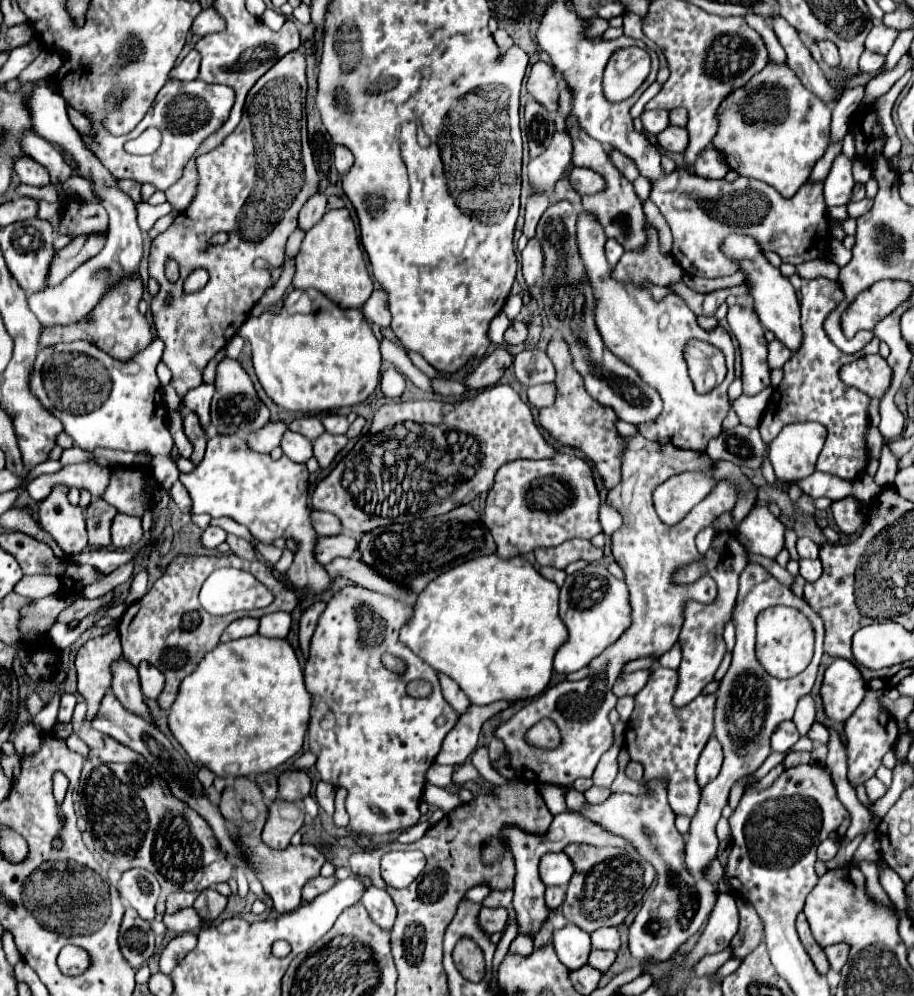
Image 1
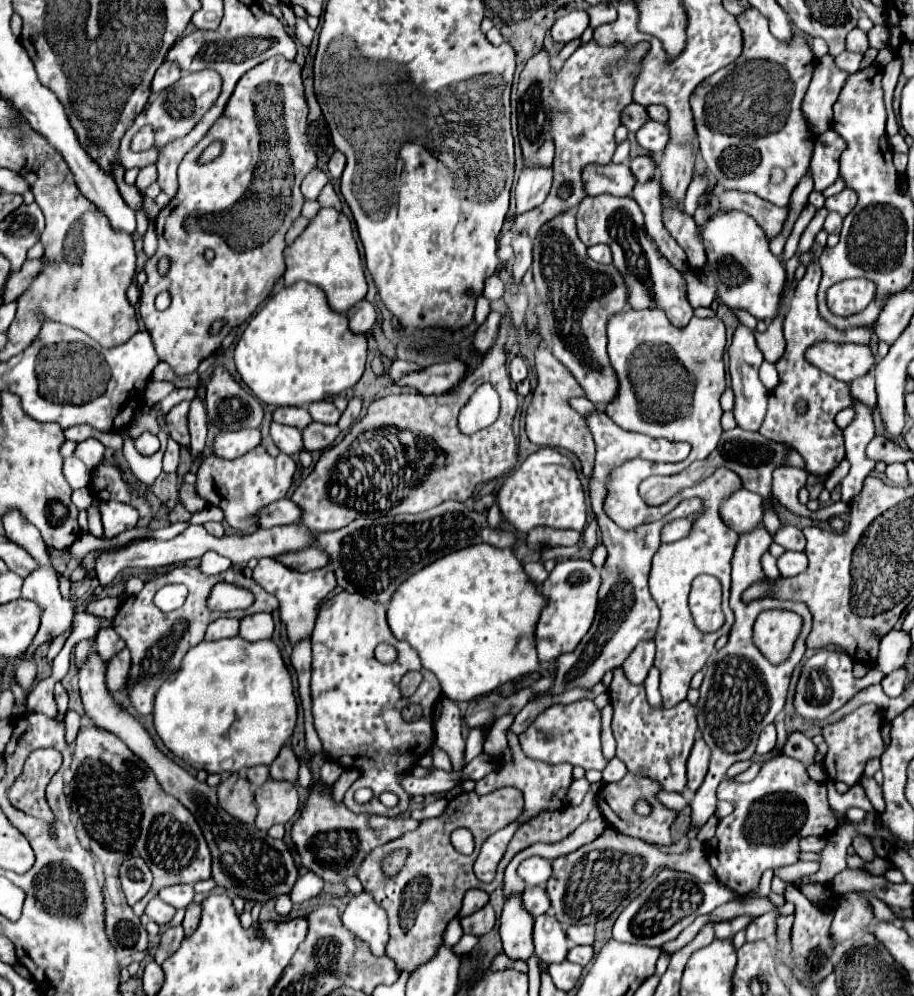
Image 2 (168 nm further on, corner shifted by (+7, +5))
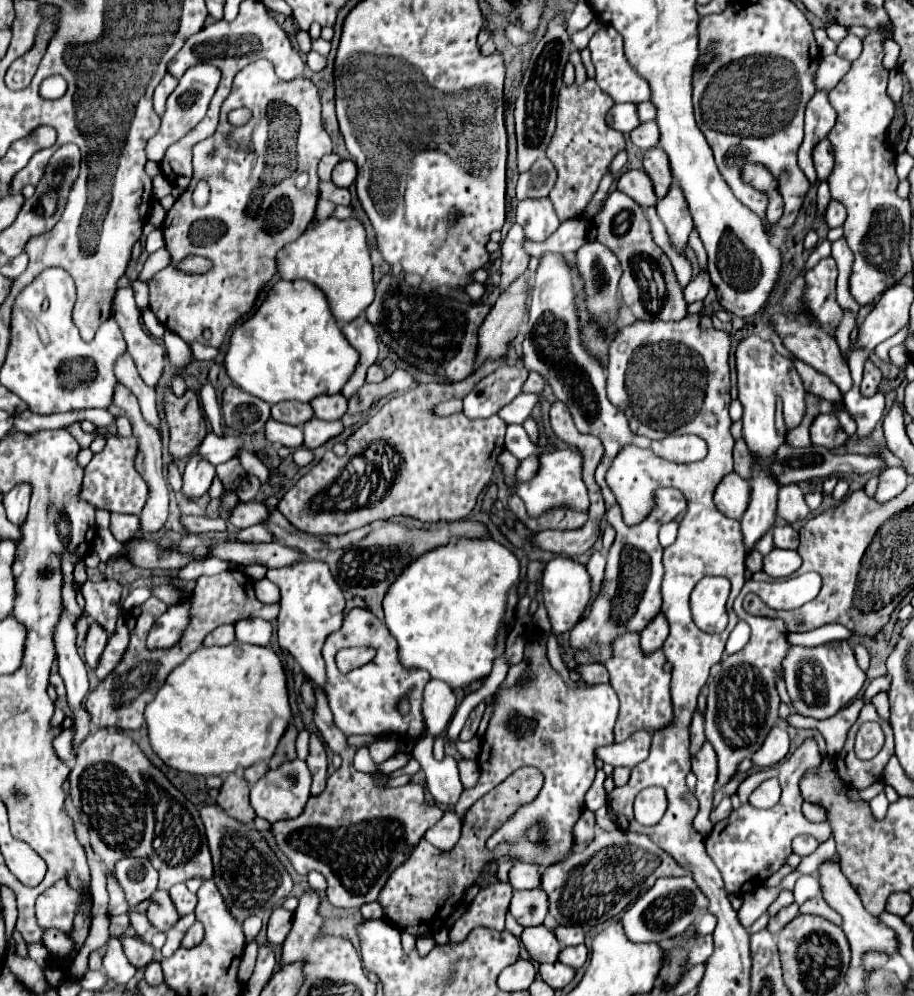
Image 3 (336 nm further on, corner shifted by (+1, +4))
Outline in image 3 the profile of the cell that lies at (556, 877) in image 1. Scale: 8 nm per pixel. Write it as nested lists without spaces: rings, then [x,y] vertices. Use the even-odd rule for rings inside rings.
[[[518,862],[512,870],[510,870],[510,884],[516,890],[524,890],[524,888],[538,888],[540,880],[542,880],[542,872],[540,866],[536,864],[526,864],[526,862]]]

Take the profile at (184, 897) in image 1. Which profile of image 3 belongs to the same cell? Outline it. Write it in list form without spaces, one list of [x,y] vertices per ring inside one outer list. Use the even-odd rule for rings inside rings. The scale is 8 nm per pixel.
[[[182,882],[174,884],[168,892],[170,892],[170,898],[172,898],[172,902],[174,902],[180,916],[190,914],[196,908],[197,896],[186,888],[186,884],[182,884]]]

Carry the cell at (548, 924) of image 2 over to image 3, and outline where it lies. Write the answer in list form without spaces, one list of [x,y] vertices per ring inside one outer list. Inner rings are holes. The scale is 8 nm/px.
[[[544,924],[534,926],[534,928],[526,928],[522,932],[522,942],[530,952],[530,960],[556,962],[558,954],[562,952],[562,944],[556,938],[554,930]]]

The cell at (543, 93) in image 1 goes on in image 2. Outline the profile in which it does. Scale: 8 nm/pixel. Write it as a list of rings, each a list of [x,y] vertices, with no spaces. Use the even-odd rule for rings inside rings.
[[[584,197],[584,201],[578,205],[576,221],[578,235],[584,245],[610,245],[614,253],[614,265],[616,269],[620,269],[620,275],[628,285],[628,305],[632,309],[644,309],[644,305],[664,309],[664,313],[676,327],[684,327],[690,321],[694,316],[694,309],[688,305],[686,283],[682,281],[680,272],[660,255],[652,237],[648,237],[644,229],[644,215],[632,197]]]

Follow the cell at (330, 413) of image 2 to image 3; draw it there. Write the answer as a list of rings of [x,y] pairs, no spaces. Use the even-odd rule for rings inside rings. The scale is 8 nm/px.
[[[342,394],[318,396],[310,402],[314,416],[320,420],[340,420],[346,414],[346,398]]]

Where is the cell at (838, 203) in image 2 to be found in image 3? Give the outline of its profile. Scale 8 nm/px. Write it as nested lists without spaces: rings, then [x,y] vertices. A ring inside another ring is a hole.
[[[830,200],[828,210],[826,210],[826,224],[828,228],[838,228],[846,220],[846,206],[838,200]]]

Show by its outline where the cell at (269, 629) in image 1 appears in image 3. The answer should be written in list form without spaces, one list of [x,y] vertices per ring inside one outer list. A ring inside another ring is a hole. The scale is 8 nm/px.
[[[246,618],[236,622],[236,640],[246,644],[268,646],[272,638],[272,624],[262,618]]]

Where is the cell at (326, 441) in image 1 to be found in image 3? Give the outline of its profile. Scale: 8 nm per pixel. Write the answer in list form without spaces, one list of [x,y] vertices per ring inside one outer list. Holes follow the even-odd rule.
[[[312,418],[304,426],[304,446],[314,450],[314,448],[322,446],[324,442],[328,442],[330,438],[340,436],[342,430],[344,430],[344,426],[342,426],[340,420],[326,422],[326,420],[320,420],[320,418]]]

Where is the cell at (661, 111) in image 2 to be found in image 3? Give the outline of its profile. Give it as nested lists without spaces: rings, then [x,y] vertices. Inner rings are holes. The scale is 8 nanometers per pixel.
[[[642,102],[638,104],[638,116],[642,122],[646,120],[654,120],[656,118],[656,106],[652,102]]]

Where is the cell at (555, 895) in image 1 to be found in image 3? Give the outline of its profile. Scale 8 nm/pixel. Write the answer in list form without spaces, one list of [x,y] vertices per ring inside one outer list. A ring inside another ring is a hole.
[[[542,888],[534,890],[516,890],[510,902],[512,916],[522,926],[538,926],[548,914],[548,898]]]

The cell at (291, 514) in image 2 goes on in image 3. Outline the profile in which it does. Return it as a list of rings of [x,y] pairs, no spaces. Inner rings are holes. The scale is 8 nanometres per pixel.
[[[250,500],[250,502],[240,502],[230,516],[230,524],[234,524],[238,530],[254,526],[254,524],[264,524],[270,518],[270,508],[266,508],[262,502]]]

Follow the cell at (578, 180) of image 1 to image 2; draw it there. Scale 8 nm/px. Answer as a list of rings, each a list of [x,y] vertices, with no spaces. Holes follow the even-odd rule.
[[[628,163],[622,165],[590,165],[584,169],[584,189],[588,195],[610,193],[616,197],[630,197],[636,185]]]

